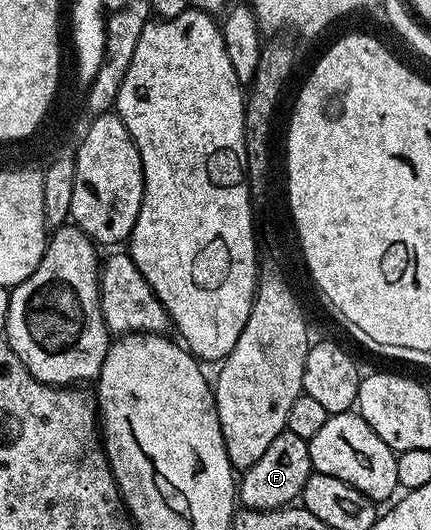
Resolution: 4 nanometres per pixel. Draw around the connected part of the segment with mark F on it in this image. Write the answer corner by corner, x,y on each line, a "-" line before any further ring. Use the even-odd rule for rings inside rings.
287,430
280,432
271,441
271,446
267,446
263,458
259,458
255,466
247,469
249,480
240,481
240,507
253,508
257,512
272,512
275,508
292,505
300,497
303,486
307,486
307,478
313,472
308,440
299,438
299,434
291,434

